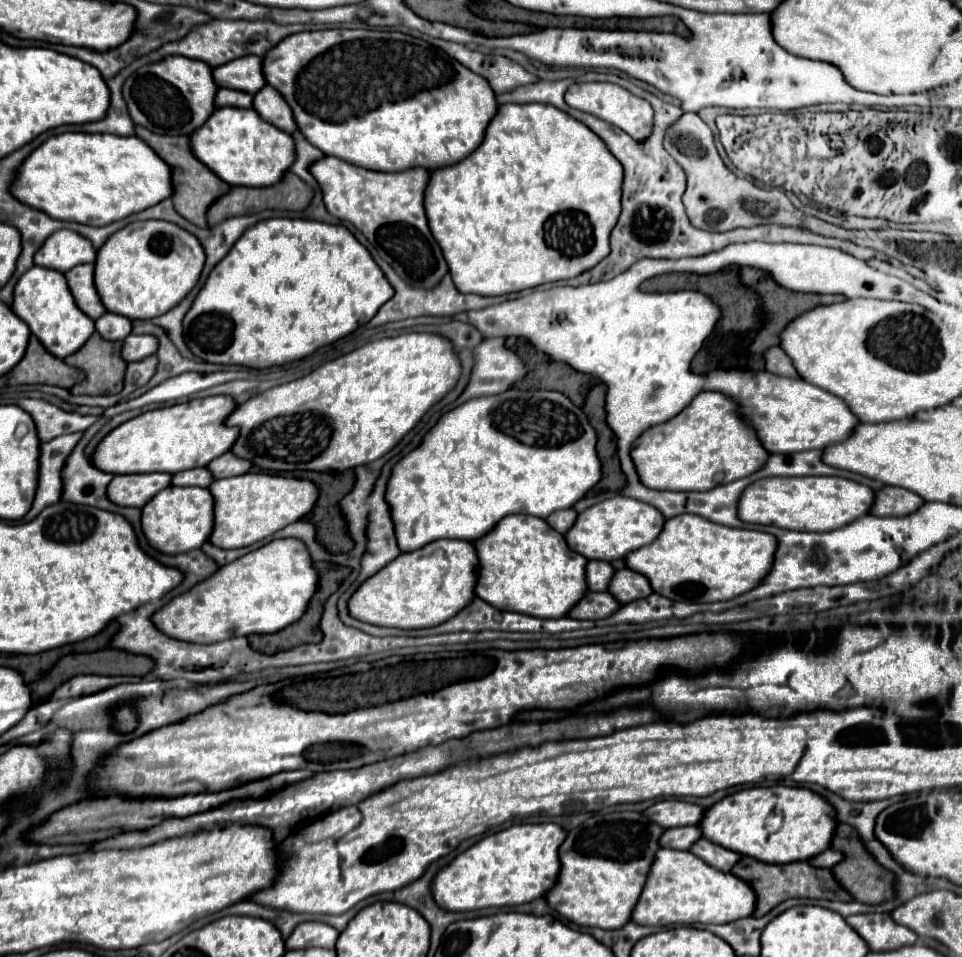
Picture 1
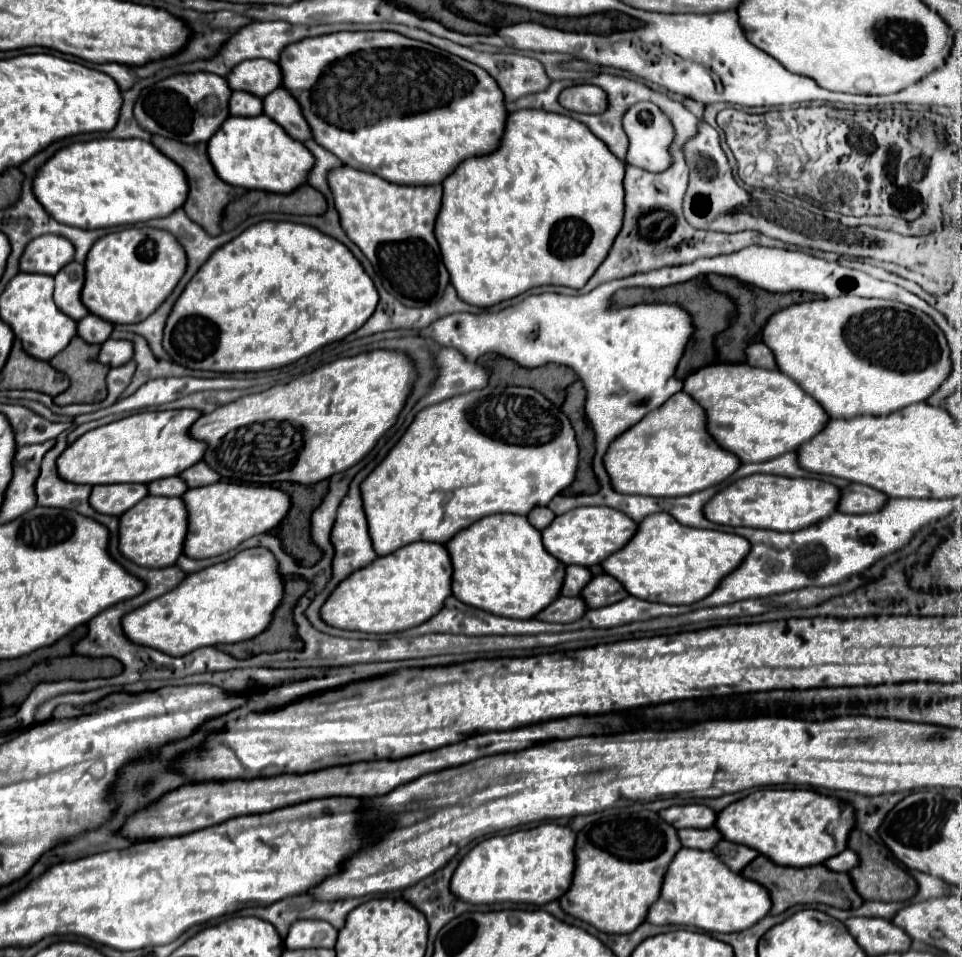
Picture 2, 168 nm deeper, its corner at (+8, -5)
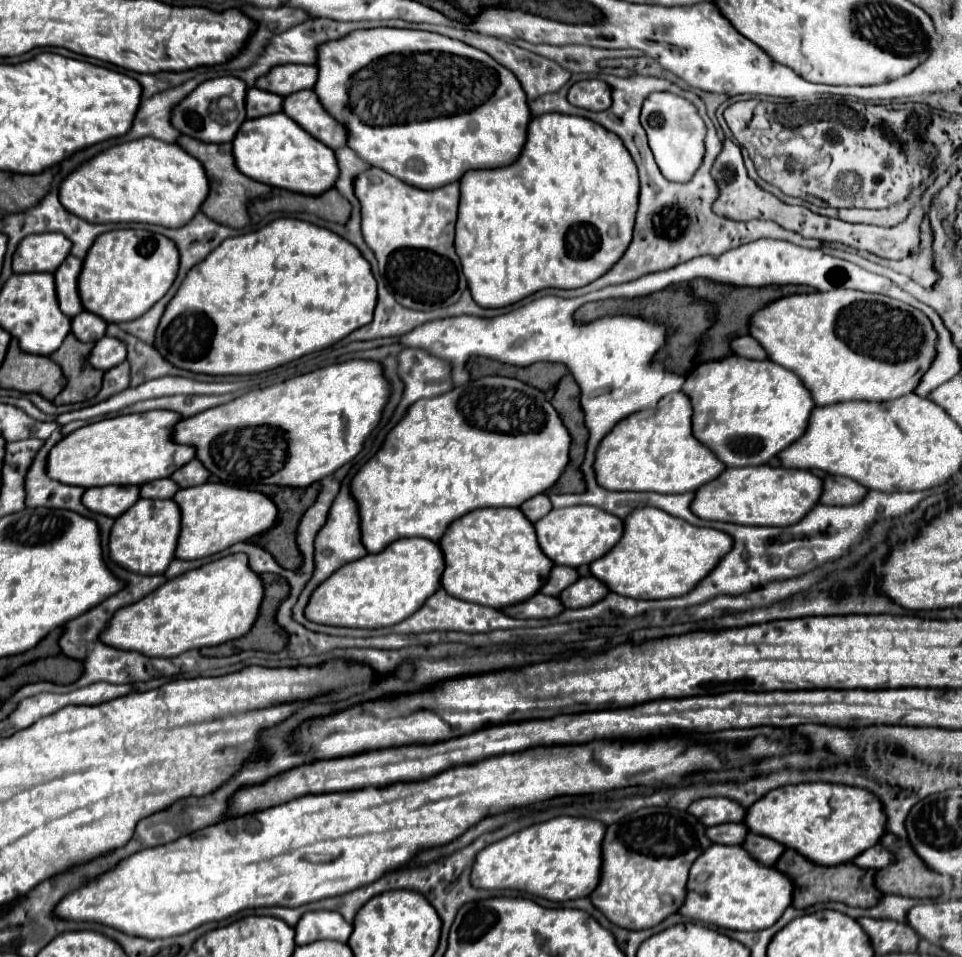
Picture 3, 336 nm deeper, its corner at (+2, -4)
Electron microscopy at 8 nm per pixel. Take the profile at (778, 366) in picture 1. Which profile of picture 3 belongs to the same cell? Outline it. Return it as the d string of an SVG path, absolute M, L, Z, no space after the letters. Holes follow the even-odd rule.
M751 335L733 339L733 353L739 357L747 357L747 359L759 359L759 361L767 359L767 351Z

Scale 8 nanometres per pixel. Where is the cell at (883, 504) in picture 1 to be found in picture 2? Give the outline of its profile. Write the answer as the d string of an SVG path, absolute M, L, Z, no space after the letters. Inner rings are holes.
M849 484L841 488L841 500L837 510L845 514L869 514L883 508L887 496L865 484Z

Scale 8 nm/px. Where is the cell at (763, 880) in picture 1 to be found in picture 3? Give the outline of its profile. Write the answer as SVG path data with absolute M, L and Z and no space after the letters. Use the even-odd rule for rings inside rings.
M785 849L785 869L783 869L783 855L777 859L777 863L773 867L781 873L785 871L785 875L791 879L791 883L793 883L793 903L791 905L797 909L805 909L807 905L823 903L823 901L841 901L849 907L873 907L881 897L881 893L877 891L877 887L873 883L875 871L859 869L853 863L821 867L821 865L813 865L811 861L807 861L793 849Z

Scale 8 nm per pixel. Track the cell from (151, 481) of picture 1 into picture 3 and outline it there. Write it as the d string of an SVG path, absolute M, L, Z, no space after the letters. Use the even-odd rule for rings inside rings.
M109 485L109 487L91 487L85 491L83 505L95 513L109 517L123 515L139 499L137 485Z

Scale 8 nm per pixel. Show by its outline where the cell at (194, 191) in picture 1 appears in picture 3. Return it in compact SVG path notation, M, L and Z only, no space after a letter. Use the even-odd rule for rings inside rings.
M181 135L177 139L177 145L181 145L181 149L185 149L189 155L197 157L209 177L209 195L207 199L203 201L201 205L201 211L205 215L209 215L213 221L217 223L223 223L227 225L227 219L229 219L229 225L227 227L233 227L233 229L239 229L239 227L245 227L249 223L249 215L247 215L247 189L251 183L255 183L253 179L245 177L243 173L237 171L235 167L235 161L233 161L233 155L231 155L231 143L223 143L223 145L211 145L211 143L201 143L201 141L193 141L191 137L185 137Z

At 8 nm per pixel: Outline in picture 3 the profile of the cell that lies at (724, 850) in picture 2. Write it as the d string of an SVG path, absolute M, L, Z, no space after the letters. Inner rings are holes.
M747 833L745 841L741 843L741 847L759 863L763 865L773 865L773 861L777 861L777 857L783 853L783 845L773 841L773 839L767 839L767 837L761 837L761 835L755 835L755 833Z

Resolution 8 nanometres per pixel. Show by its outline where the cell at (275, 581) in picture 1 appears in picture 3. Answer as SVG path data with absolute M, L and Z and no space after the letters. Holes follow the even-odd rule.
M245 553L227 555L223 559L211 561L199 569L187 571L175 579L169 579L157 593L149 593L149 597L119 609L113 615L113 621L109 623L109 629L105 629L105 637L101 637L107 645L125 649L125 651L141 651L149 657L177 657L191 649L221 645L233 639L243 637L249 633L253 623L259 617L261 601L265 595L265 587L261 577L249 567L249 557Z

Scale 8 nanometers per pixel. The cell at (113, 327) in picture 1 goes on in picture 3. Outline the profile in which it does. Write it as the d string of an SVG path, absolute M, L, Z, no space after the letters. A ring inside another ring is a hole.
M83 311L77 317L73 317L71 331L81 341L99 341L101 337L105 337L107 323L101 317L97 317L89 311Z

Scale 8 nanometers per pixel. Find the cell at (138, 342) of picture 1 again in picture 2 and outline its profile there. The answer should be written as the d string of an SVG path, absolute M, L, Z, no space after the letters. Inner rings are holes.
M113 338L101 344L99 356L97 356L101 364L109 364L109 366L127 364L131 358L133 358L133 344L127 340L113 340Z

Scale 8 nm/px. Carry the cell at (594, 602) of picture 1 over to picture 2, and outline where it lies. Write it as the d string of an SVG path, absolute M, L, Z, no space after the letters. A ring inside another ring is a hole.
M559 596L557 600L553 600L545 610L541 610L537 614L539 620L543 622L573 622L577 620L579 616L583 616L587 612L587 606L583 600L579 598L565 598L565 596Z

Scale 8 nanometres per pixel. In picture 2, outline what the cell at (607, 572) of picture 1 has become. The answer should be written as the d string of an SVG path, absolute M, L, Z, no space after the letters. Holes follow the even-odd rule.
M567 566L561 596L579 596L583 586L591 580L591 572L585 566Z

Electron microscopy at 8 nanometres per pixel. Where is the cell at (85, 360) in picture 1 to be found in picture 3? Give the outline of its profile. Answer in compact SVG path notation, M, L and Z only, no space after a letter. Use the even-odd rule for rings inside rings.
M69 333L61 349L57 349L57 353L51 355L51 359L63 369L67 377L67 387L63 389L63 393L55 397L53 401L55 405L89 401L101 391L103 371L97 371L87 361L93 347L95 343L83 343L75 335Z

